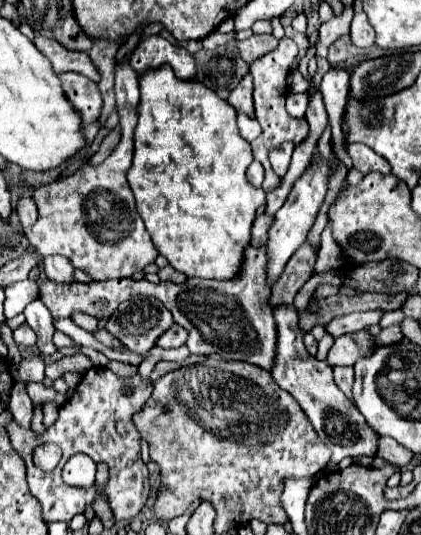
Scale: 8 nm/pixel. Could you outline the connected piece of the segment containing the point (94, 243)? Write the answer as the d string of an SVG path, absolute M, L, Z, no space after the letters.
M129 59L115 61L113 71L115 71L117 113L119 113L121 129L123 129L123 137L121 137L117 149L113 149L113 153L97 167L87 163L83 169L79 169L75 175L71 175L67 179L53 181L51 185L45 185L41 189L31 191L31 197L39 209L39 219L31 229L25 229L25 237L39 251L41 257L49 257L55 253L65 255L67 259L71 259L75 269L85 271L93 281L131 277L133 273L143 271L159 255L159 251L155 249L155 245L153 245L153 241L151 241L151 237L143 225L143 219L139 217L139 213L135 209L135 199L133 199L133 193L131 193L129 183L125 179L125 173L131 167L131 159L133 159L133 129L137 125L137 113L135 113L137 103L139 103L137 73L135 73L135 69L131 69Z

